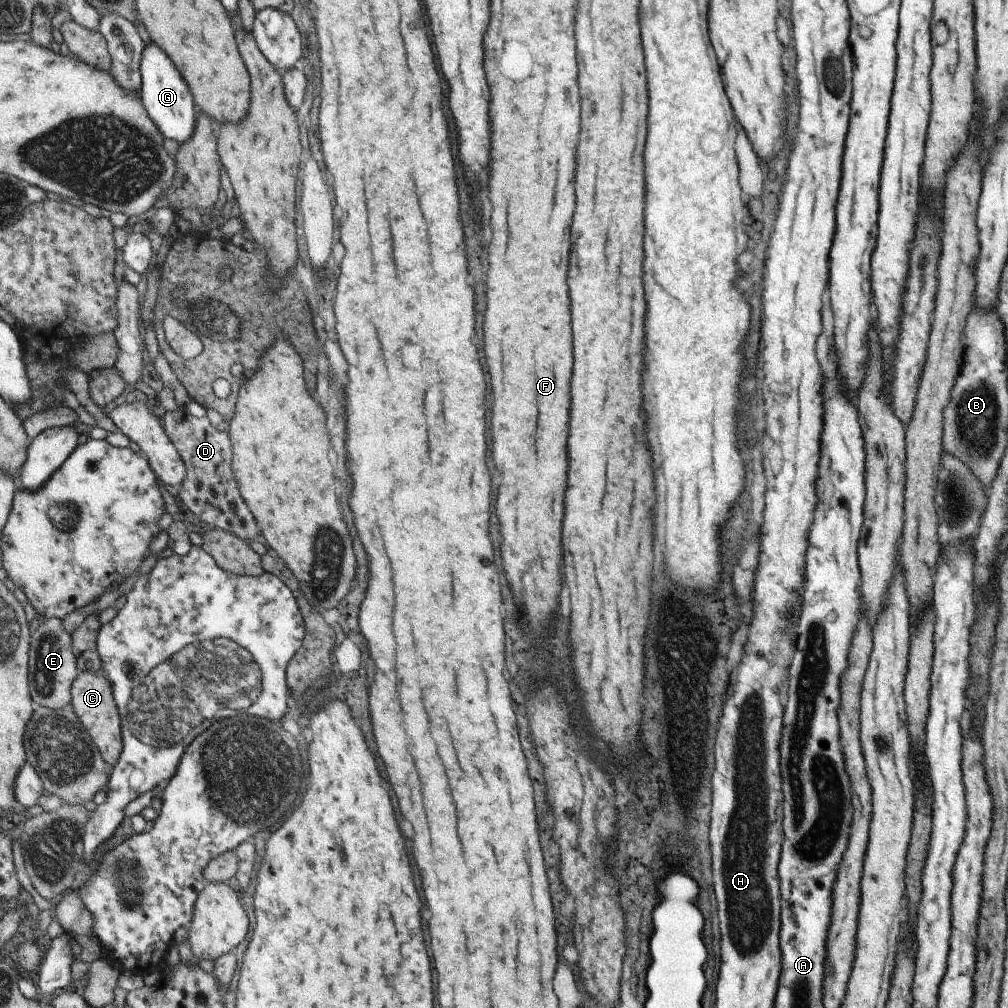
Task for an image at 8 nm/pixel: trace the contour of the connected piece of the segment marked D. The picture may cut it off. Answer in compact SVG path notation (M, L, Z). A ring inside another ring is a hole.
M185 407L167 411L164 421L169 438L180 450L188 470L185 485L179 488L181 502L207 524L245 540L256 540L260 530L236 485L232 471L232 444L229 444L228 434L214 428L209 418L197 418Z

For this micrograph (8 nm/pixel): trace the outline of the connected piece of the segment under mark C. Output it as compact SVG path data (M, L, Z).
M82 671L72 684L71 708L77 713L81 722L87 727L104 759L114 765L123 752L123 736L121 736L121 713L114 697L112 682L102 671Z

